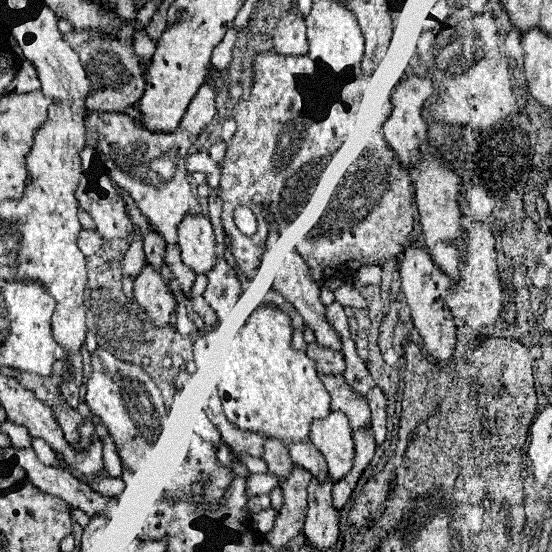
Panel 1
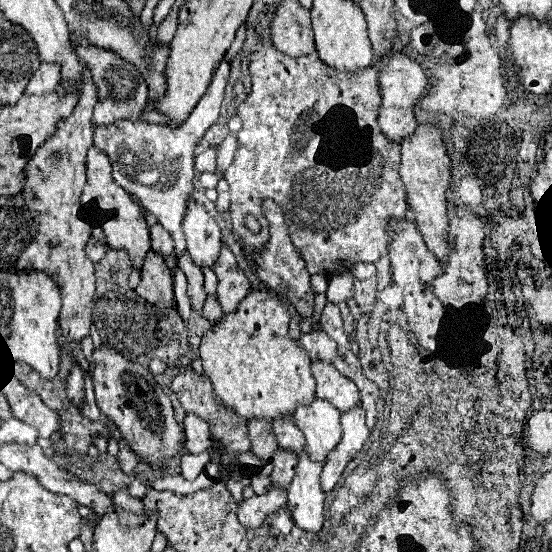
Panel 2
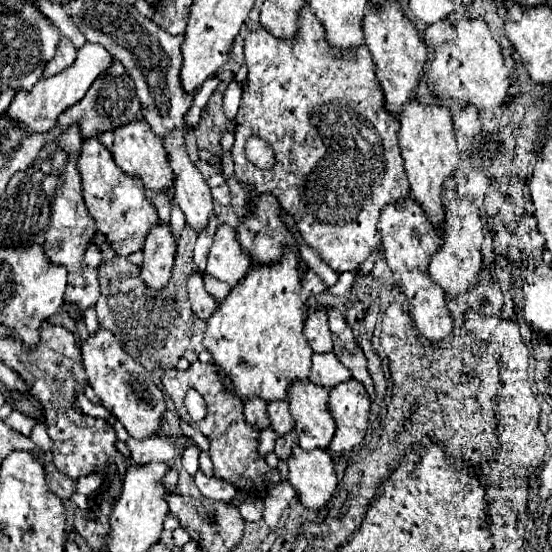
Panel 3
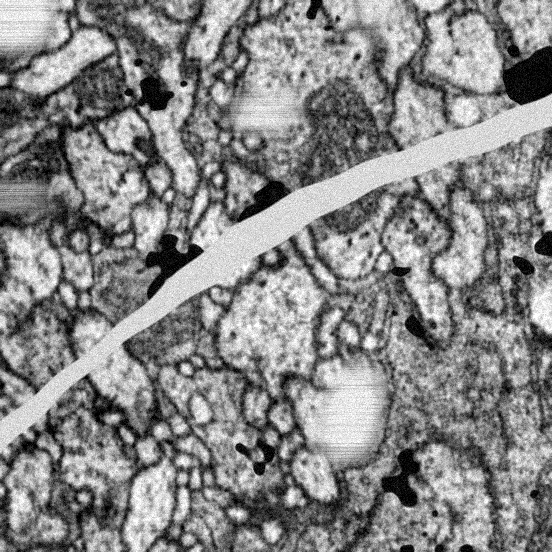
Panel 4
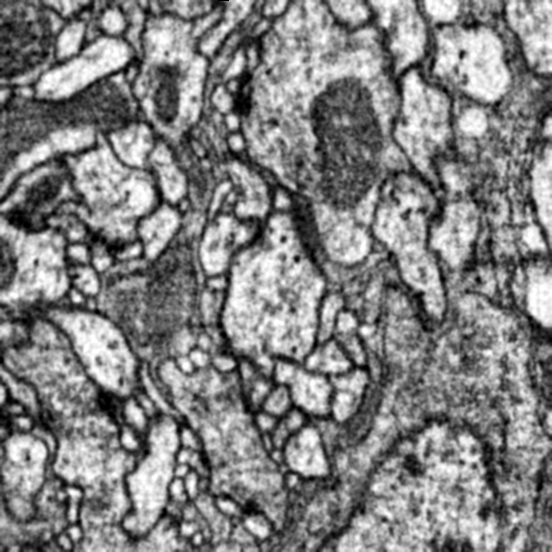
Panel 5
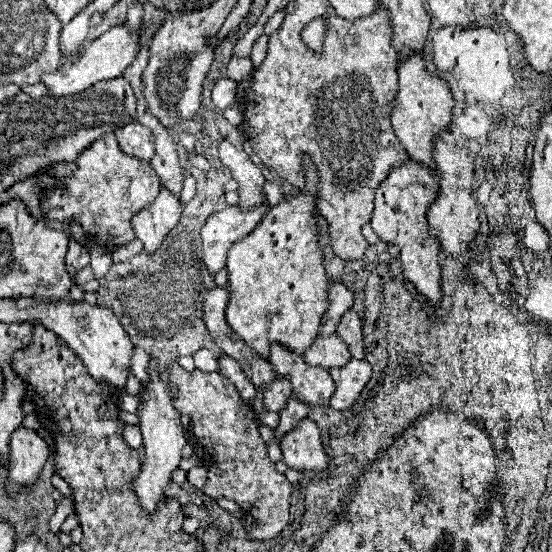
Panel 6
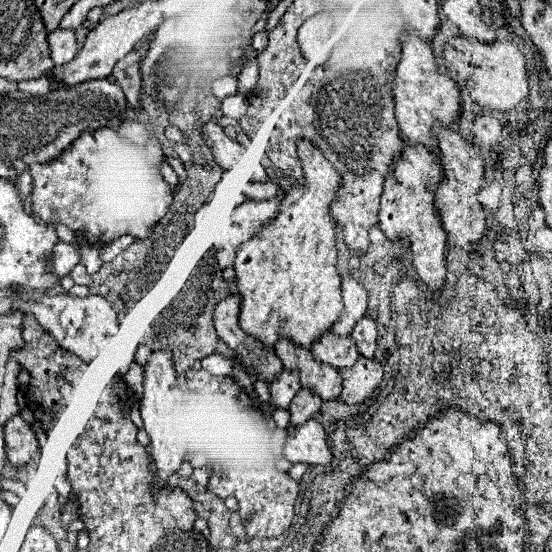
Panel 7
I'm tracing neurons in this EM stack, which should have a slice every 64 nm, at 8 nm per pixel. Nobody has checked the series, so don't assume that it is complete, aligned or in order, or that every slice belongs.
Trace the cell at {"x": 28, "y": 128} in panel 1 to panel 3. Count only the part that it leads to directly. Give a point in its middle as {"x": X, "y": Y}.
{"x": 38, "y": 111}

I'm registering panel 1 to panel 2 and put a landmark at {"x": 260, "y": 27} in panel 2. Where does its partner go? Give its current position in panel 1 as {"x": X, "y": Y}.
{"x": 255, "y": 24}

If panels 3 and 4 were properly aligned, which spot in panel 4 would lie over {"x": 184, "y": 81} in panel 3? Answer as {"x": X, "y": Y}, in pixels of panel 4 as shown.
{"x": 180, "y": 74}

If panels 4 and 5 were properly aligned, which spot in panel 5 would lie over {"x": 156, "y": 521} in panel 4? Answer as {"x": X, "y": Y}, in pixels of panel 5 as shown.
{"x": 152, "y": 514}

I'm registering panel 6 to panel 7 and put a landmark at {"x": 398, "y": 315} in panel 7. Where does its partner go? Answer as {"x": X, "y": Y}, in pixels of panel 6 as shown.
{"x": 388, "y": 309}

